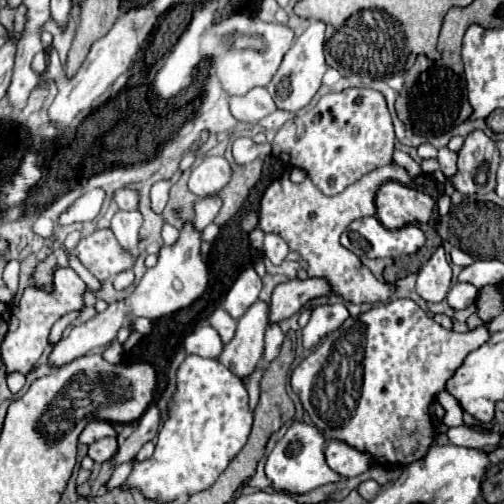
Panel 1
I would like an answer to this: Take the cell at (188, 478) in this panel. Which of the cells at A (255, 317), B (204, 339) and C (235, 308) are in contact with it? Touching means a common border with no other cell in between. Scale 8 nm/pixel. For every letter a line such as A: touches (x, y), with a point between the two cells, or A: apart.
A: touches (229, 370)
B: touches (202, 354)
C: apart

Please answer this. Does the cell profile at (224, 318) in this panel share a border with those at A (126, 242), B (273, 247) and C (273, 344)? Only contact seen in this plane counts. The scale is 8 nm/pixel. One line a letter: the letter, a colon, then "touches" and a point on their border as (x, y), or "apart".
A: apart
B: apart
C: apart

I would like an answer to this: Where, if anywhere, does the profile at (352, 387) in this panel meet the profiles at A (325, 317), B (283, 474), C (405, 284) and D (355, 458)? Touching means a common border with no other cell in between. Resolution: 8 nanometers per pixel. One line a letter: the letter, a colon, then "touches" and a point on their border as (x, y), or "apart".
A: touches (329, 332)
B: touches (320, 430)
C: touches (412, 300)
D: touches (354, 448)

